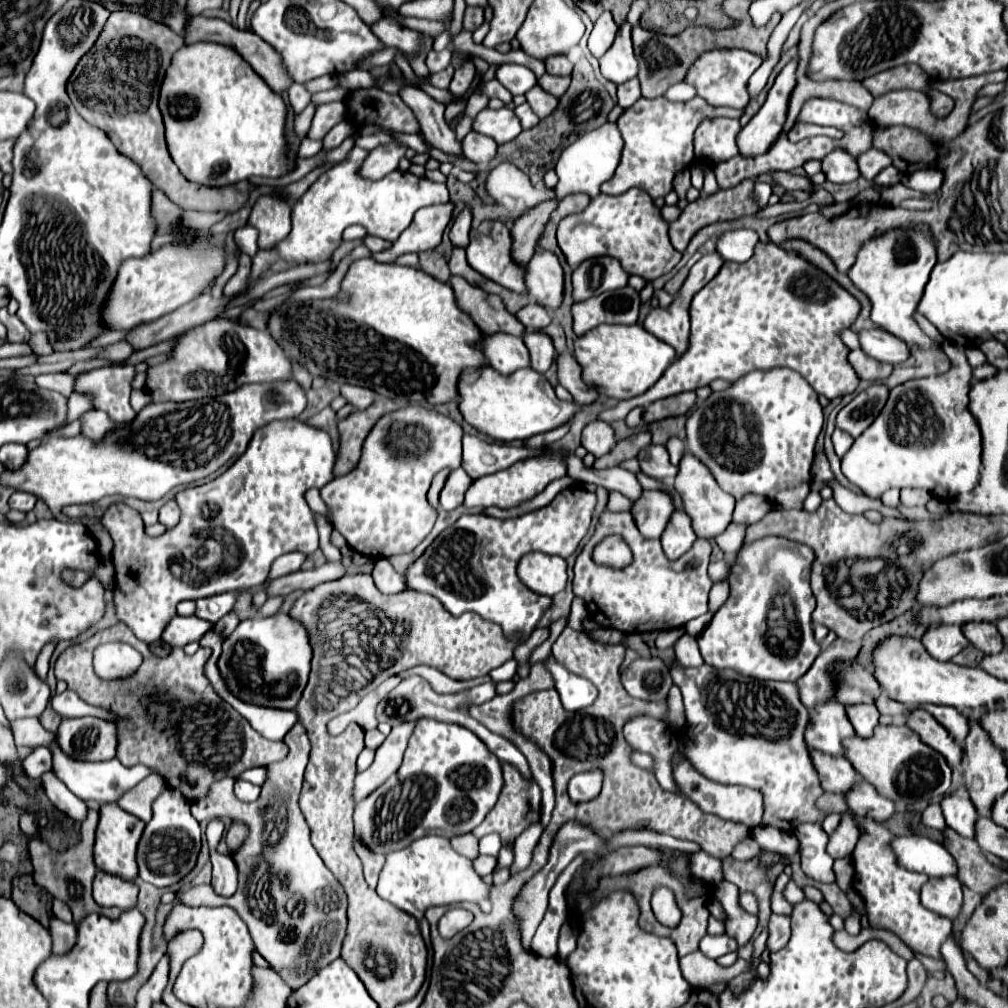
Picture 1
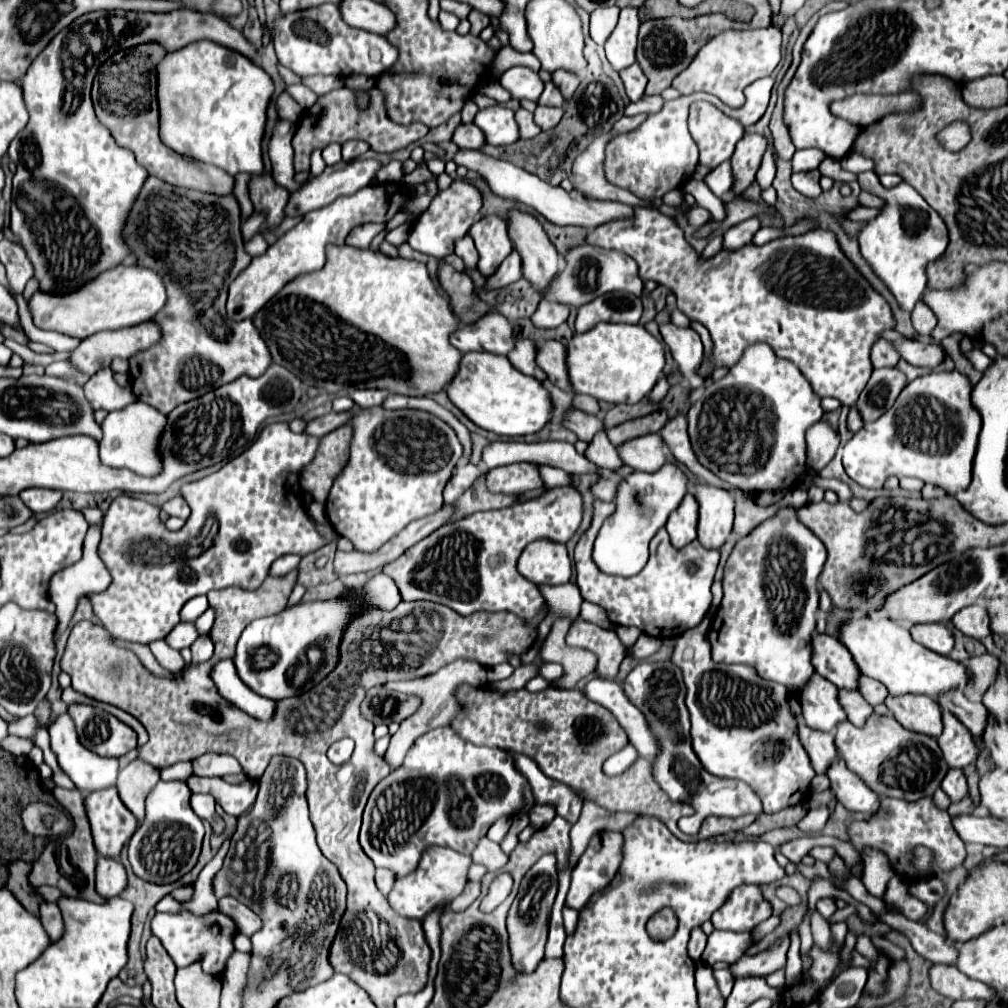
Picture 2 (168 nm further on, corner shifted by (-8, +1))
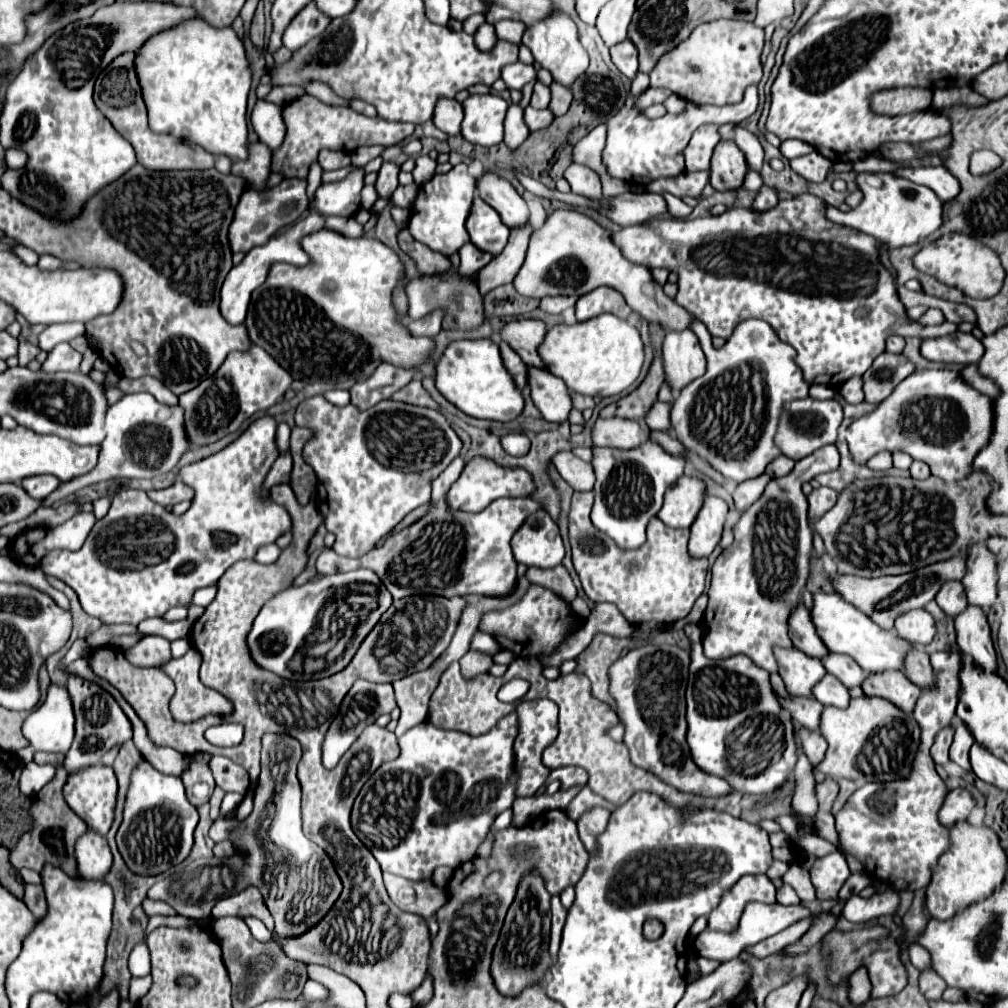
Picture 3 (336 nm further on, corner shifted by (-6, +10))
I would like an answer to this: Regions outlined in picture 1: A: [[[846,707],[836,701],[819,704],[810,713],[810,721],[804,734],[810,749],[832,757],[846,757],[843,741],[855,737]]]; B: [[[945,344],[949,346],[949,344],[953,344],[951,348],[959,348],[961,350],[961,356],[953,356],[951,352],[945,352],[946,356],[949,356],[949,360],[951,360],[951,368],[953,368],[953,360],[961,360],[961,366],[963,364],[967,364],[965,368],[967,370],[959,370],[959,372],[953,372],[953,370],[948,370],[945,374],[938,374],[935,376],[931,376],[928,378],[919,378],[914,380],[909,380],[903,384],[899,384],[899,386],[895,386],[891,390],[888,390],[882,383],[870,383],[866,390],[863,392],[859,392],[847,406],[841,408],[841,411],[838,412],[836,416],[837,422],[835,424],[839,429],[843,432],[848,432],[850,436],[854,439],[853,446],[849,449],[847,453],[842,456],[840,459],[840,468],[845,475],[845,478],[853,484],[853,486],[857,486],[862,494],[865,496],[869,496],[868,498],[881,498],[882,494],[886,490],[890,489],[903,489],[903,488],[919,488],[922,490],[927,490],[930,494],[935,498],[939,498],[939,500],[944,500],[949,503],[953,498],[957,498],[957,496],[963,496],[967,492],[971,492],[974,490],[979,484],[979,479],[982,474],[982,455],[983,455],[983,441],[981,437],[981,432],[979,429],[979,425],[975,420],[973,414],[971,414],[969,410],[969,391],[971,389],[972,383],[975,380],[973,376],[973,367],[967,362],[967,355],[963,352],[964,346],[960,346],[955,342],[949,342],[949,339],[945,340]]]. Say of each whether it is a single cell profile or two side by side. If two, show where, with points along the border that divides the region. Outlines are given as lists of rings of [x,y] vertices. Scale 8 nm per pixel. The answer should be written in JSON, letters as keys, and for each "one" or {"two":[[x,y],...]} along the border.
{"A":"one","B":{"two":[[890,390],[880,412],[854,439]]}}

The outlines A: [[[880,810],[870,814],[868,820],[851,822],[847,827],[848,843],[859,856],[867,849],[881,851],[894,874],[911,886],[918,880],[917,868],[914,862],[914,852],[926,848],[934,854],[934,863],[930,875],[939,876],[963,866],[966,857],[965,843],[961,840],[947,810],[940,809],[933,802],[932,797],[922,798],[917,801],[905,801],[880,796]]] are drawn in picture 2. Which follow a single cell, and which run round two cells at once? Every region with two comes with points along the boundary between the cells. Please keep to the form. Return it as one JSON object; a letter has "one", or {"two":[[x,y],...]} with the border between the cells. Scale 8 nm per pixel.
{"A":"one"}

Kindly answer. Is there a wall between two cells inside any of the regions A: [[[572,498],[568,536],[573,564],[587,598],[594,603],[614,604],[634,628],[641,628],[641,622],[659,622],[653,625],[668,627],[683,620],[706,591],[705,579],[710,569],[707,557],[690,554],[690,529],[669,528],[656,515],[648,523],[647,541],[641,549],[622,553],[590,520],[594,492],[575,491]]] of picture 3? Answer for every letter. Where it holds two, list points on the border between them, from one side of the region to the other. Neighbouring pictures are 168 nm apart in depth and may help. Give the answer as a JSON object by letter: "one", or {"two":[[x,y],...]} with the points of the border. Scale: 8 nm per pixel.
{"A":"one"}

